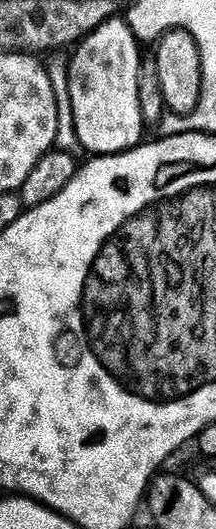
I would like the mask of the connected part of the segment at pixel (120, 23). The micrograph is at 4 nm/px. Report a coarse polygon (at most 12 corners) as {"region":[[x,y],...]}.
{"region":[[108,19],[75,48],[68,99],[98,121],[146,121],[142,50]]}

